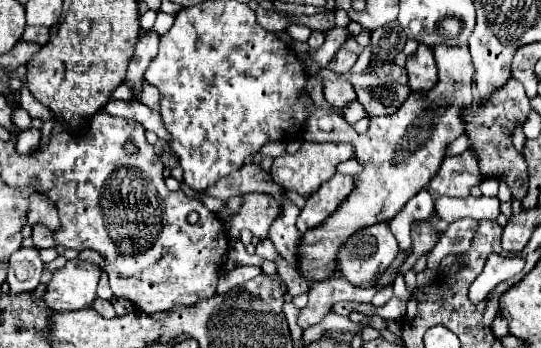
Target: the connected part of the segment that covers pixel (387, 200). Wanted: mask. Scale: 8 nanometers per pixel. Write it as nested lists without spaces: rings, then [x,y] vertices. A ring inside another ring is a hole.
[[[466,45],[462,47],[434,47],[434,57],[438,65],[438,83],[428,89],[428,91],[412,91],[408,99],[402,103],[402,107],[390,115],[390,117],[374,117],[370,119],[370,127],[364,135],[358,135],[346,121],[344,117],[316,107],[312,115],[306,121],[306,131],[302,131],[304,141],[336,141],[336,143],[350,143],[356,149],[356,159],[364,165],[364,171],[360,177],[356,177],[356,191],[338,207],[338,211],[322,223],[322,227],[316,227],[314,231],[306,231],[300,241],[300,273],[304,279],[310,281],[324,281],[330,277],[332,271],[336,271],[336,253],[338,247],[344,243],[346,237],[350,237],[354,231],[380,223],[380,221],[390,221],[394,215],[406,205],[410,197],[414,197],[420,189],[424,189],[430,179],[438,173],[438,167],[442,159],[446,157],[446,147],[464,133],[464,121],[462,115],[472,107],[472,87],[474,87],[474,67],[470,59],[470,51]]]

